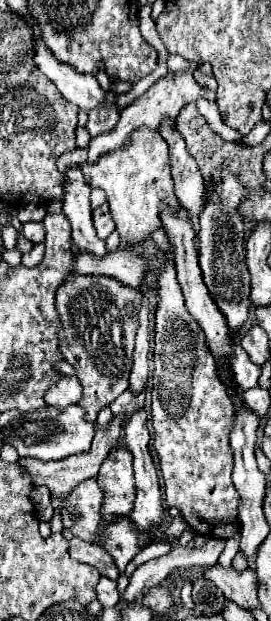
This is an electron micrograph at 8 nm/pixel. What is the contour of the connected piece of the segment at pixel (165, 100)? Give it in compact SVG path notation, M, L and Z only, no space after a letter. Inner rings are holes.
M185 69L185 71L179 71L179 73L167 73L165 77L161 77L155 85L149 87L147 93L143 93L139 99L135 99L129 107L125 107L121 111L121 119L119 123L115 125L113 131L105 133L105 135L99 135L95 139L91 139L89 143L89 161L97 161L99 155L103 153L109 153L113 149L119 149L125 139L139 127L149 127L149 129L157 129L157 125L161 123L161 119L169 117L169 119L175 119L179 115L179 111L187 105L187 103L195 103L199 99L207 99L207 101L215 101L215 95L211 95L209 91L201 89L197 85L197 81L193 79L193 73L191 69Z

